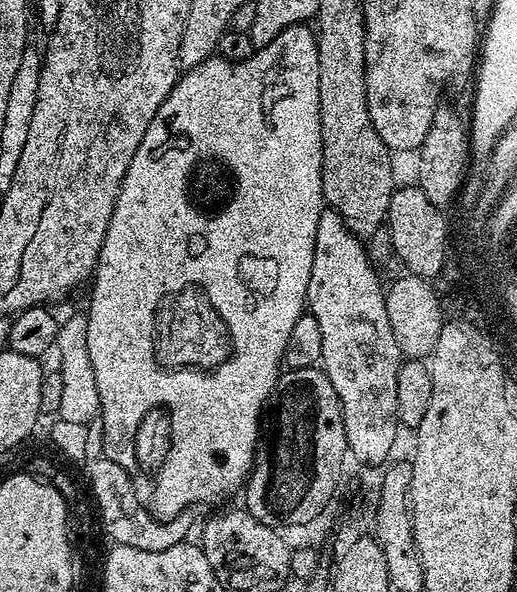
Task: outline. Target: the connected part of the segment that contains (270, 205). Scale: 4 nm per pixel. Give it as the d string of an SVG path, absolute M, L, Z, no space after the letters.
M306 24L292 26L284 30L279 37L282 39L282 48L264 46L261 50L255 51L252 60L229 64L221 58L211 58L205 60L203 64L197 64L195 68L185 69L179 75L164 106L160 106L156 118L152 118L152 126L148 126L144 142L140 142L136 154L132 154L132 162L128 162L128 174L124 174L124 182L118 191L116 206L108 222L108 234L104 234L104 246L100 246L98 264L94 267L92 283L89 285L90 309L86 312L86 320L82 316L70 316L67 320L63 319L58 326L56 370L60 374L60 379L64 381L64 386L60 389L57 419L87 425L100 413L103 418L103 452L116 462L117 466L127 470L139 467L140 463L134 452L137 431L142 424L147 423L146 415L153 408L167 408L170 411L170 436L174 441L171 442L170 449L166 452L166 461L158 472L158 485L154 488L154 497L148 501L149 511L157 520L176 518L182 512L193 509L192 506L197 500L202 504L218 504L227 499L226 480L214 480L214 376L205 376L203 369L200 368L189 366L176 368L160 363L154 334L156 313L160 305L175 290L197 286L212 302L218 316L218 324L222 324L222 332L226 332L234 344L242 344L245 348L255 348L263 344L264 347L270 348L275 341L256 334L255 327L267 322L288 322L288 304L298 304L298 280L308 280L306 256L312 256L312 250L316 246L316 222L320 222L320 214L324 207L318 37L315 29Z

